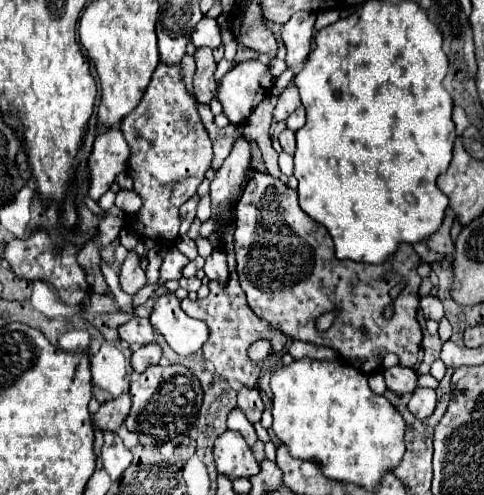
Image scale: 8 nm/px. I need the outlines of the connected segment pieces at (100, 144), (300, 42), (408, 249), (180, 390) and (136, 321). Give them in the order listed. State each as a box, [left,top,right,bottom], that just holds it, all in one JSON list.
[[89,129,129,202],[271,11,317,97],[233,171,421,375],[125,365,201,443],[119,317,155,345]]

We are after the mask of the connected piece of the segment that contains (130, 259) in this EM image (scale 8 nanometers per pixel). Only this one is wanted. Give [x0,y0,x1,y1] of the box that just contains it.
[119,251,145,295]

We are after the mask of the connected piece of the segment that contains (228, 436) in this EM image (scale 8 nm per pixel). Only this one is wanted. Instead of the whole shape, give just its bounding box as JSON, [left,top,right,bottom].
[215,429,259,477]

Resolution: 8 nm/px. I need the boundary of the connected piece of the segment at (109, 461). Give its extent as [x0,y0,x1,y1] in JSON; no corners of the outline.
[101,431,131,479]

